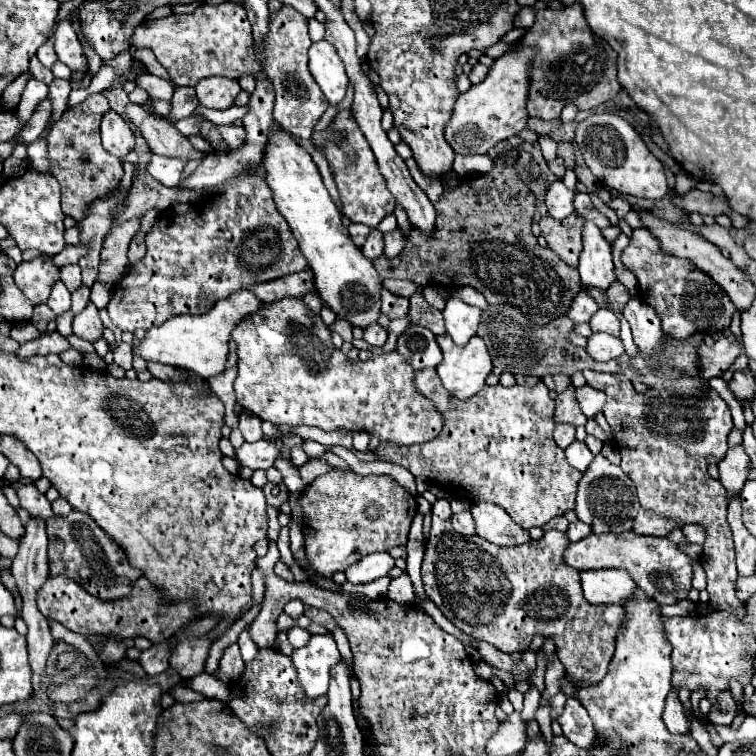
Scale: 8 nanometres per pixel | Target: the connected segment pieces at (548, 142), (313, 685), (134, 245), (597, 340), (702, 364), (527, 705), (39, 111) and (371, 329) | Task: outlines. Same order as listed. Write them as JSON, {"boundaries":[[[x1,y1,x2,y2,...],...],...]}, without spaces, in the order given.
{"boundaries":[[[540,135,538,142,541,147,541,151,546,162,550,162,556,158,557,142,546,136]],[[332,633,312,635,310,645,304,645,302,649,294,649,292,661,308,697,326,695,330,669,338,665,340,659,342,657,338,653]],[[136,233,136,237,132,239,130,243,130,249,128,249,128,259,130,263,138,263,142,261,142,257,146,255,146,245,144,245,144,233]],[[592,333,586,343,586,353,594,361,610,361,624,353,624,345,618,337,612,337,608,333]],[[734,335,718,339,712,347,700,343,698,345,698,369,700,369,700,377,702,379,720,377,720,373,724,373,734,363,734,359,738,355,740,355,740,345,734,339]],[[528,681,528,685,530,685,530,689,524,693,524,709,522,709,522,713,520,713,524,725,528,725,528,723,534,719,536,709,538,709,538,705,540,705,540,691,534,687,532,681]],[[46,97,46,99,36,107,36,111,34,111,30,123,26,125,26,129,22,129,24,139,26,139,28,143,36,141,38,135,44,131,46,123,50,121,50,117,52,117,52,101,50,101,50,97]],[[378,323,374,325,368,325,364,329,364,337,366,337,366,343,372,345,372,347,382,347,386,343,386,329,380,327]]]}

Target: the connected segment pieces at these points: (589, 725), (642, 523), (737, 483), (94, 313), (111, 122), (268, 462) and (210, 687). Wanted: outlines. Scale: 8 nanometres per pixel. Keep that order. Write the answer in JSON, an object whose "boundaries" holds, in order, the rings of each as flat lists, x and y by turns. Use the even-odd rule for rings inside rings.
{"boundaries":[[[578,699,566,701,566,709,560,715,558,723,562,725,564,737,568,741,572,741,574,745,578,745,582,749,592,749,598,745,600,733,594,729,594,723,592,723,588,711,582,707,582,703]],[[640,511,634,519,634,533,638,535,654,535,654,537,666,537,676,525,672,521,666,521,664,517,658,517,652,511]],[[744,445,728,449,726,457,718,463,718,471,720,471,718,479,724,485,728,499,738,497,748,477,748,471,750,471,750,459,744,451]],[[88,303,88,307,82,313,74,315,72,329,74,329,74,335,78,335,80,339,86,339,86,341,92,341,92,343,96,339,100,339,102,331,104,331,104,325,100,321,96,305]],[[106,111,102,115,100,129,102,129,102,145,114,157,122,159,126,153,134,149,134,133,116,111]],[[264,439,256,443,244,443,242,447,234,449,234,459,250,469,268,469,274,465,278,457,278,449,274,443,268,443]],[[200,673,198,677,190,679,190,689,202,693,208,699,218,699,218,701,228,701,228,685,222,683,220,679,216,679,214,675,208,673]]]}

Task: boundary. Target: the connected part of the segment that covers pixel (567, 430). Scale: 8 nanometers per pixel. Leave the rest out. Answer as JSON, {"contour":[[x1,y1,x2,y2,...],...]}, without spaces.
{"contour":[[556,425,554,429,554,441,558,443,560,449,566,449,574,441,574,427,572,425]]}

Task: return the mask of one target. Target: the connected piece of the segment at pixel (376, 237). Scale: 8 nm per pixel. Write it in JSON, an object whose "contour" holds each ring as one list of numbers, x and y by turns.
{"contour":[[372,229,364,247,362,247,362,253,368,257,368,259,376,259,384,253,384,235,378,231,378,229]]}

